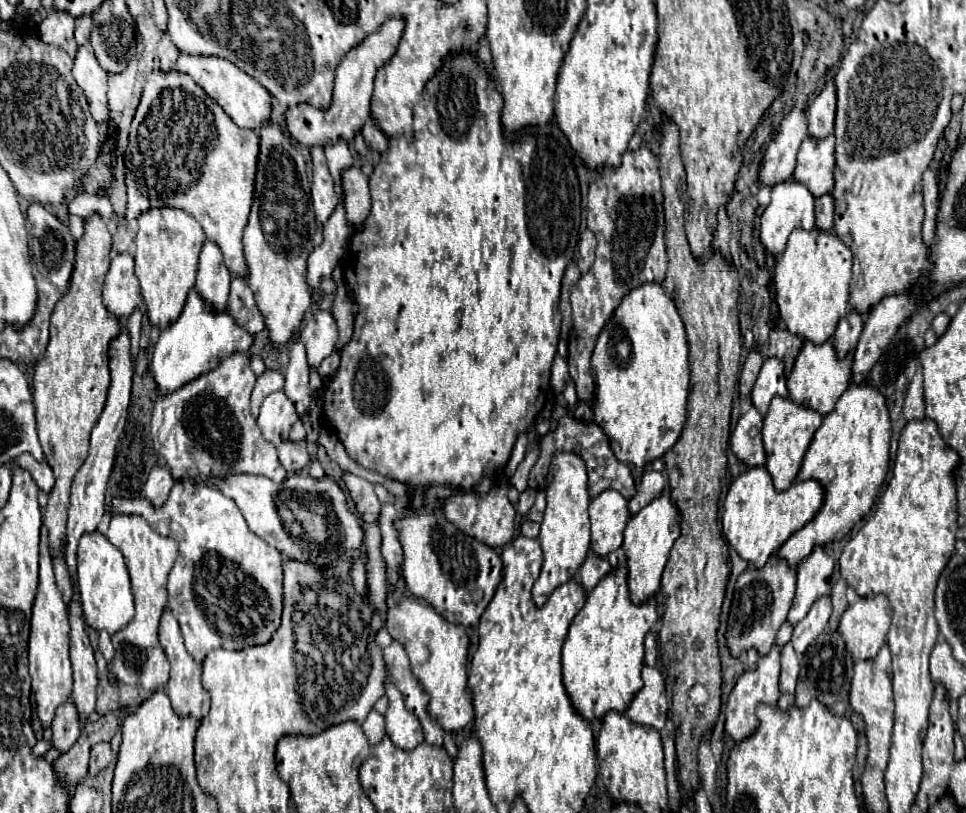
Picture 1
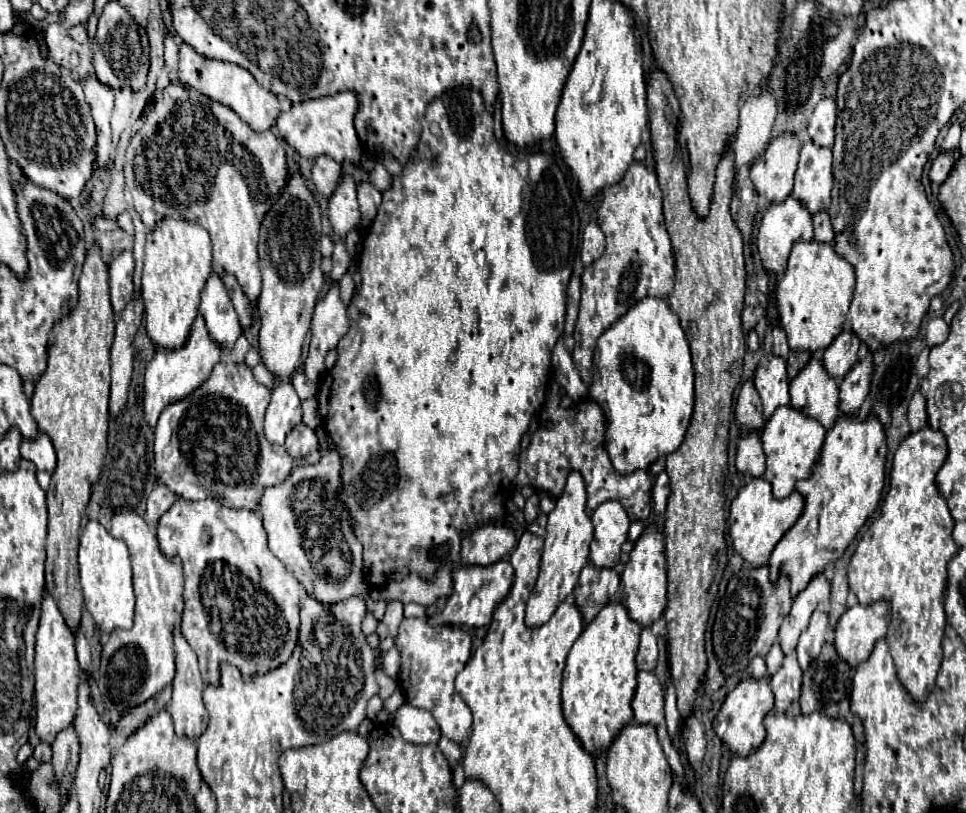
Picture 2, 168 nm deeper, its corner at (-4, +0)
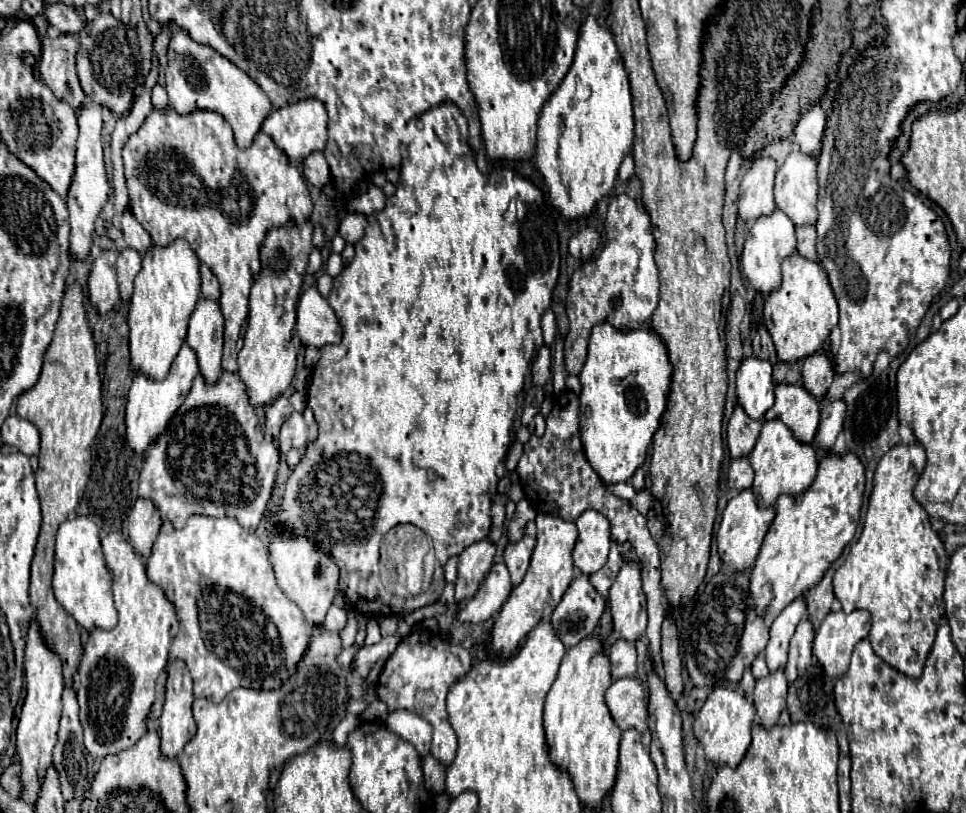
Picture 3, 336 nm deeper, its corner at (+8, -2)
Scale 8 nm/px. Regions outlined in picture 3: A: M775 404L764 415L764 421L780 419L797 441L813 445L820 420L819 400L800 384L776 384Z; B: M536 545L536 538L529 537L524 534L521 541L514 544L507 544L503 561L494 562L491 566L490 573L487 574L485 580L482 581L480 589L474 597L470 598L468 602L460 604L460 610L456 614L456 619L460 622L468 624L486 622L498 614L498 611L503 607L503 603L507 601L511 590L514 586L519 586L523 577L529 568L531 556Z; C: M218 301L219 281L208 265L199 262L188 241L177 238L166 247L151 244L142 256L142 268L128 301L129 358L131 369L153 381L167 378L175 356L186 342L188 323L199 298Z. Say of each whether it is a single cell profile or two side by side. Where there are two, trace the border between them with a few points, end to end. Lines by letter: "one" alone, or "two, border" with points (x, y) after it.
A: one
B: two, border (503, 560), (508, 570), (510, 581), (514, 585)
C: two, border (200, 262), (198, 273), (200, 277), (199, 294), (201, 296)

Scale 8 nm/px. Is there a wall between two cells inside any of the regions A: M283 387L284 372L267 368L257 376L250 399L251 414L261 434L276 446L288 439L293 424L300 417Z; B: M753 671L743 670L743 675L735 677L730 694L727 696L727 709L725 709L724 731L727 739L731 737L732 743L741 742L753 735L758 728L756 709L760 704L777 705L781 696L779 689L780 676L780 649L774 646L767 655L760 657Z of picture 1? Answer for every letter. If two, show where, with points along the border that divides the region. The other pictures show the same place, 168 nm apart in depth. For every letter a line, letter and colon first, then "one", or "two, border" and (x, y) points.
A: two, border (282, 389), (270, 392), (260, 402), (256, 418)
B: one

